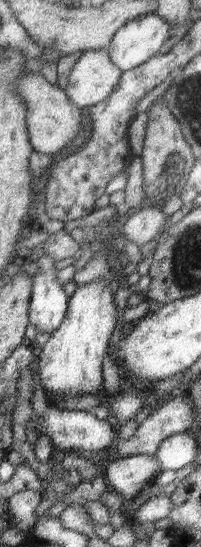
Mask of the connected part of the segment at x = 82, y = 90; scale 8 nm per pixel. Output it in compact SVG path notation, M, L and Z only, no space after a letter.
M107 51L83 52L68 75L64 89L77 107L89 107L105 101L121 80L122 71L111 62Z

